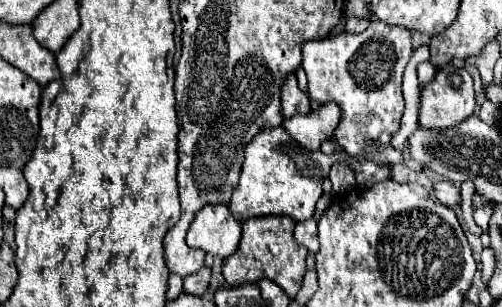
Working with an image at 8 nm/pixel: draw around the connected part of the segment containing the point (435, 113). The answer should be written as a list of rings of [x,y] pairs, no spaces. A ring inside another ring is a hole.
[[[448,65],[440,69],[434,81],[422,87],[422,105],[420,105],[420,125],[424,129],[448,129],[474,113],[474,81],[472,75],[464,67]]]

